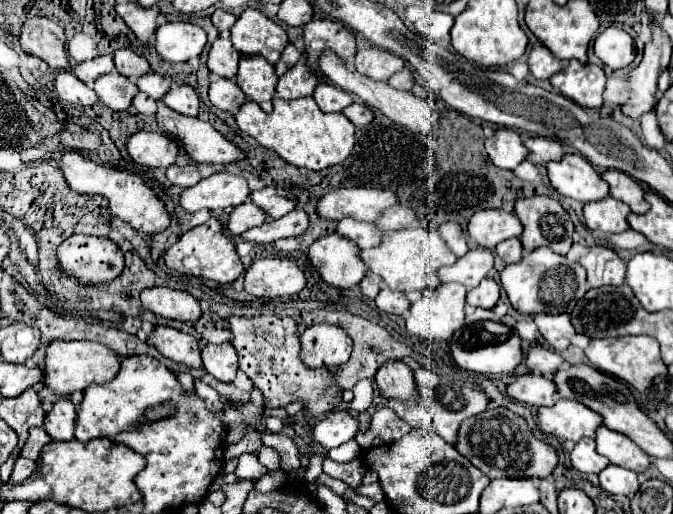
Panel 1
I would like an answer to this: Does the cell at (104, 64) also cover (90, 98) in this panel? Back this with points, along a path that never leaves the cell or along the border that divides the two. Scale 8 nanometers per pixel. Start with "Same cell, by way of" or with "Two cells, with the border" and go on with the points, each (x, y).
Two cells, with the border (71, 69), (72, 73), (80, 81), (83, 81), (84, 83), (86, 83), (86, 85), (90, 85), (90, 87), (93, 87)

